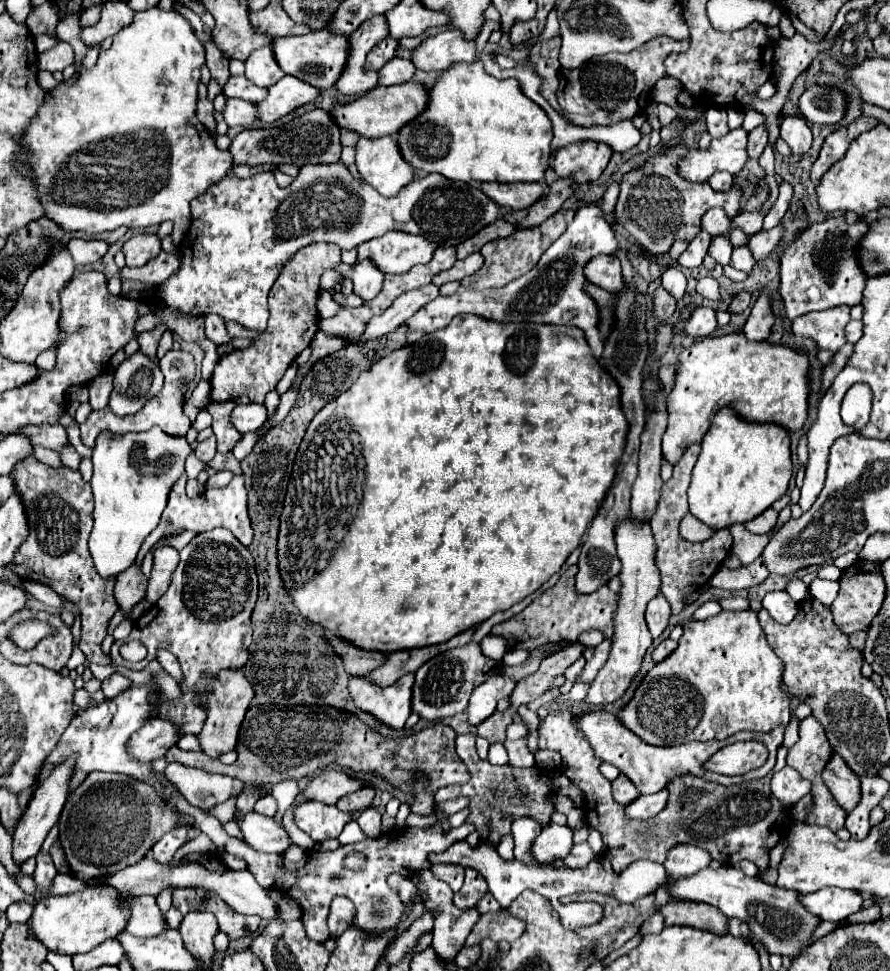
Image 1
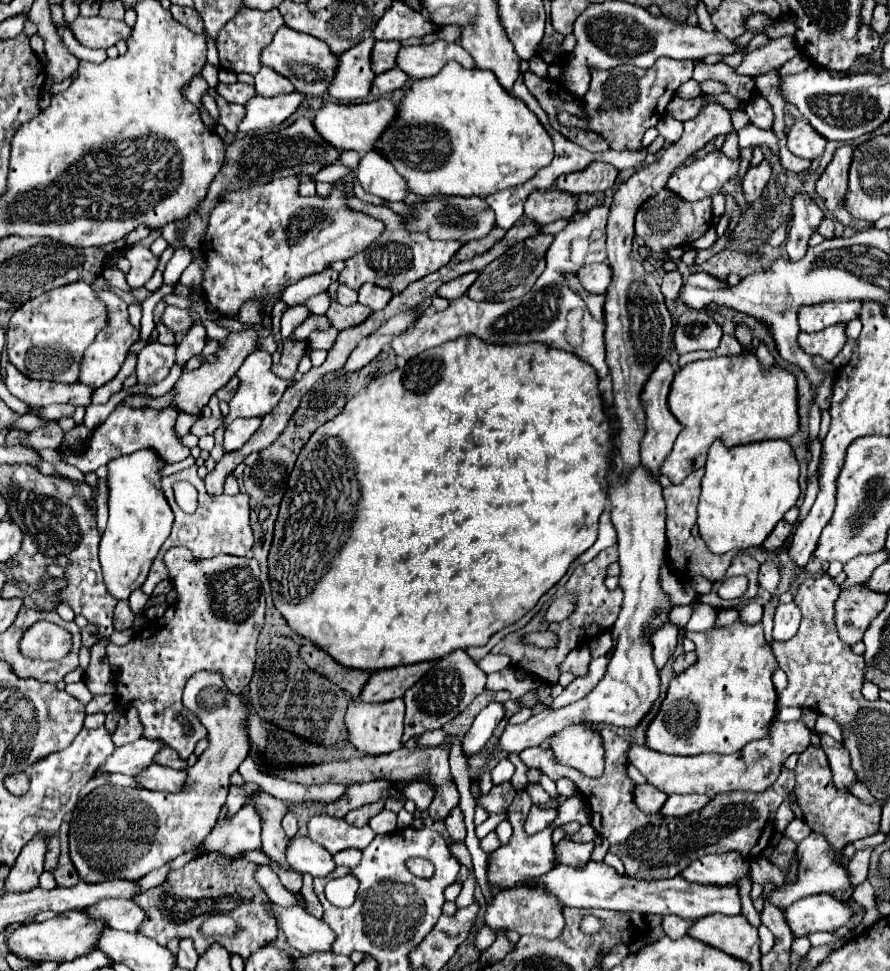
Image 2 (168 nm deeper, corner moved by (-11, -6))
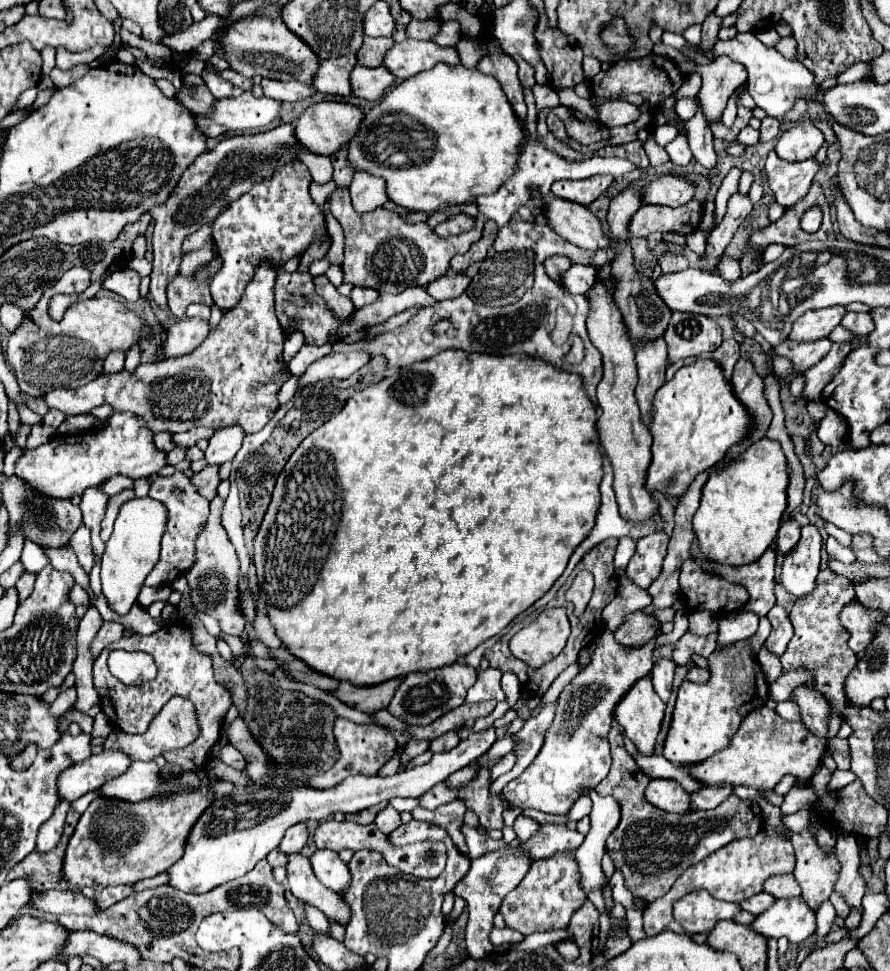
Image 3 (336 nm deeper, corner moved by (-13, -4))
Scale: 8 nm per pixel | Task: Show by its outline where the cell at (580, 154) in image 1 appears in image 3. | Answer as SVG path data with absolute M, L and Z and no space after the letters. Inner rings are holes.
M599 174L585 180L559 180L551 186L551 190L559 198L587 206L589 202L599 198L611 186L611 182L613 182L611 174Z

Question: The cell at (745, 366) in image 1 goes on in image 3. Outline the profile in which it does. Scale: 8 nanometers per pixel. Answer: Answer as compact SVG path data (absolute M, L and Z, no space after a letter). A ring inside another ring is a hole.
M697 360L679 368L655 394L655 414L649 426L653 434L653 460L647 472L647 488L681 496L697 474L719 464L733 446L749 438L753 428L751 412L737 398L717 360Z

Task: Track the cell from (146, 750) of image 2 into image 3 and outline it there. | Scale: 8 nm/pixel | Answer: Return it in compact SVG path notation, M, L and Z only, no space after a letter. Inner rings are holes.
M103 750L99 754L93 754L87 762L79 762L61 774L61 800L77 800L85 792L97 790L101 784L123 774L129 766L131 758L121 750Z

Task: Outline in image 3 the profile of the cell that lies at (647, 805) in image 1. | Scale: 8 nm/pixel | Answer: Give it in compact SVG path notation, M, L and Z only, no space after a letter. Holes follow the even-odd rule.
M707 786L707 788L701 788L697 792L691 792L689 794L691 796L691 810L709 810L709 808L715 808L731 792L733 792L733 788L729 788L729 786L725 786L725 788Z

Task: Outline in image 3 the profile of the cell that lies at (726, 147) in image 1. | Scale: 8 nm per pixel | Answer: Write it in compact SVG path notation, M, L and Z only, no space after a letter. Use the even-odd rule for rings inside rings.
M667 174L649 182L643 188L643 198L645 204L663 204L663 206L677 208L691 202L695 190L697 190L695 184L687 176Z

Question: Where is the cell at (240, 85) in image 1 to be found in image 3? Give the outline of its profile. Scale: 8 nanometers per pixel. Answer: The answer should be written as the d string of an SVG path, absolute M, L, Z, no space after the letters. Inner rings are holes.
M205 70L201 78L205 80L207 88L211 90L211 94L213 94L215 98L231 98L231 96L243 94L241 88L235 88L231 82L223 80L221 76L217 76L217 74L213 74L213 72L207 72L207 70Z

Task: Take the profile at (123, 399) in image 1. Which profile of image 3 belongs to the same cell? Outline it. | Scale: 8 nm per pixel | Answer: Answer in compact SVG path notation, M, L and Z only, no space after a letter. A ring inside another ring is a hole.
M183 318L167 330L167 340L159 344L155 358L169 360L191 354L209 334L209 322L199 318Z

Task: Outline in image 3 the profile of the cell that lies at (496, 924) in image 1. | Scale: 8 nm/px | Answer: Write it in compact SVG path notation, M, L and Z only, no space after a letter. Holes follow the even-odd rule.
M555 854L551 858L543 858L531 864L531 870L521 880L521 884L509 892L501 906L499 914L505 918L505 924L521 934L545 932L545 930L561 930L571 920L571 914L583 906L587 896L579 886L579 872L575 866L573 854Z

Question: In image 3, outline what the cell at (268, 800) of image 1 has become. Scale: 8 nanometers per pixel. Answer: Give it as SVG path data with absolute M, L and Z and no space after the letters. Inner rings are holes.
M295 824L285 832L285 838L281 840L279 848L283 854L301 852L301 848L307 844L307 828L305 824Z

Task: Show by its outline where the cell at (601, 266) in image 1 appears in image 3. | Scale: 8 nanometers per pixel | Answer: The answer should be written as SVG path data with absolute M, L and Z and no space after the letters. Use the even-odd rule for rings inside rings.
M573 264L565 274L563 274L563 284L571 294L585 294L589 292L597 282L597 270L595 266L585 266L585 264Z

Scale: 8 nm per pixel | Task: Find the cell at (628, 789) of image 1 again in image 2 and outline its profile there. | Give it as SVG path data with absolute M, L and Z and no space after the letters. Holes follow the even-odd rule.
M641 784L635 788L635 804L647 814L657 814L669 796L651 784Z

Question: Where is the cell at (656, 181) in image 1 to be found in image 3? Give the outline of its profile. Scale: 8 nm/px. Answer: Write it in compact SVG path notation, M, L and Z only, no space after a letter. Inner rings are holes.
M691 200L679 208L659 206L659 204L645 204L641 206L635 216L631 218L629 232L631 236L649 236L649 234L683 234L689 236L701 226L703 220L703 202Z

